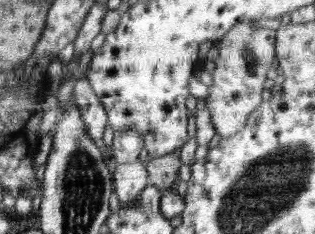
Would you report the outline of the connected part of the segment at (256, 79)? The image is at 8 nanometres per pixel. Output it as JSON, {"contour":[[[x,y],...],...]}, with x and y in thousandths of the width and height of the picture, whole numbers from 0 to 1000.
{"contour":[[[775,90],[740,111],[698,179],[654,462],[683,560],[702,585],[721,585],[775,547],[800,479],[835,436],[832,393],[857,359],[844,308],[860,291],[876,231],[873,132],[803,115],[794,90]]]}

